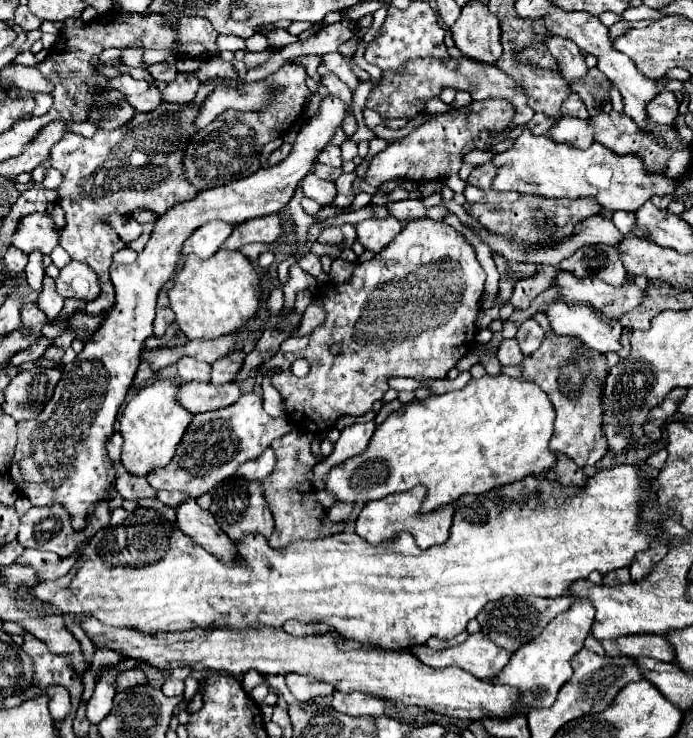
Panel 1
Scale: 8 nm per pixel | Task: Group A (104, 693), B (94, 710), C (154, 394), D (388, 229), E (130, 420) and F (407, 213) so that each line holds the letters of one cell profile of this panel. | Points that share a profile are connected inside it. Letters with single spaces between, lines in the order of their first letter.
A B
C E
D
F

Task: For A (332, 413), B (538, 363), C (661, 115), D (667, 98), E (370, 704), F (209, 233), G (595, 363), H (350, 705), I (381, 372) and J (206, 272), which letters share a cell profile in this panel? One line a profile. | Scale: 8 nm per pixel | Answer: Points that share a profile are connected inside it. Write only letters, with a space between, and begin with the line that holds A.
A I
B G
C D
E H
F
J

